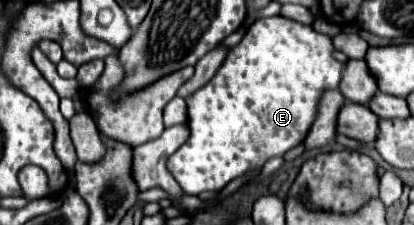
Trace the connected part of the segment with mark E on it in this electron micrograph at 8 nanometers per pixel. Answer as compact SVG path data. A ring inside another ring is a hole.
M272 16L272 18L258 18L244 34L242 42L234 48L228 50L222 66L216 70L216 74L212 76L212 80L208 84L204 84L200 90L196 90L194 94L190 94L186 98L186 104L188 104L188 126L190 126L190 136L188 140L168 158L168 170L172 172L172 176L176 178L176 182L180 184L182 192L184 194L190 194L190 196L200 196L204 192L220 192L230 180L234 178L240 178L240 176L250 176L250 174L258 174L260 168L264 166L266 160L274 158L274 156L284 156L288 150L296 148L298 144L302 144L318 116L318 104L320 104L320 98L326 90L336 90L340 86L340 78L342 78L342 64L334 58L334 52L336 48L332 46L332 40L326 36L326 34L320 34L316 32L312 26L304 26L296 20L288 20L284 16Z

